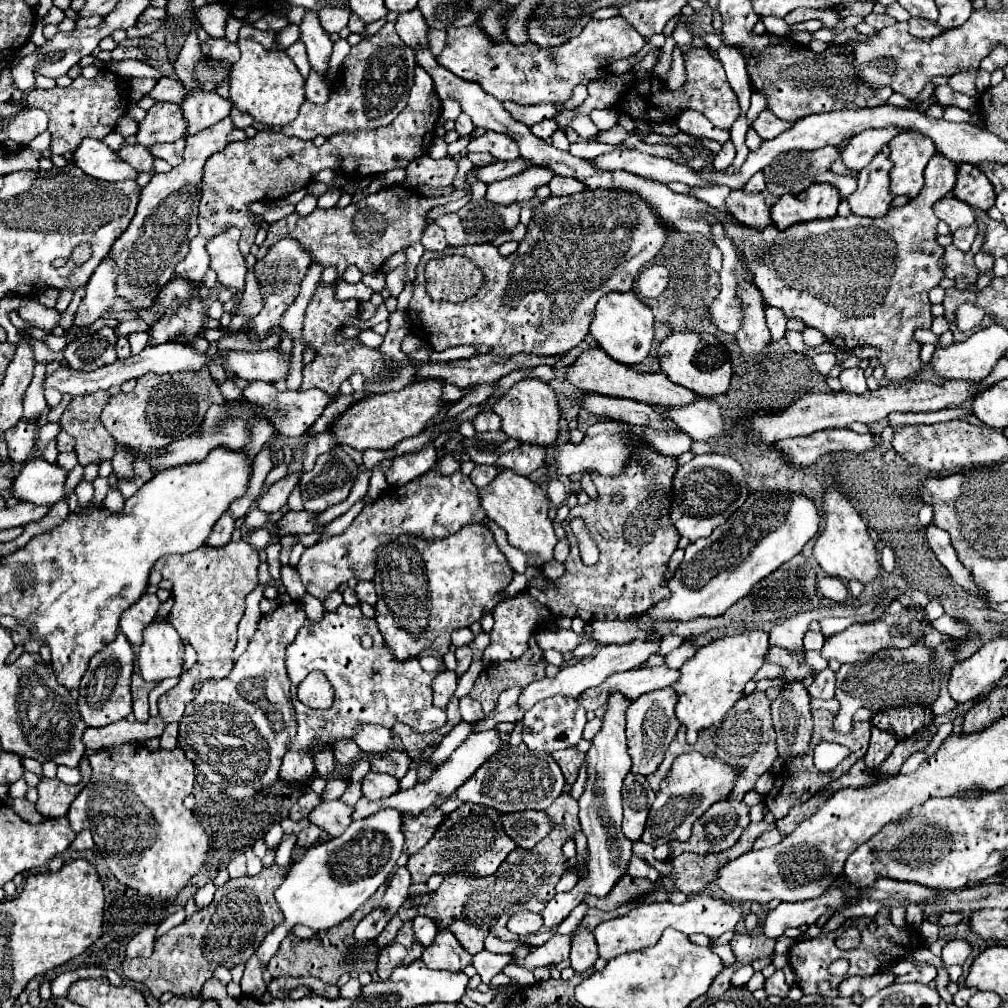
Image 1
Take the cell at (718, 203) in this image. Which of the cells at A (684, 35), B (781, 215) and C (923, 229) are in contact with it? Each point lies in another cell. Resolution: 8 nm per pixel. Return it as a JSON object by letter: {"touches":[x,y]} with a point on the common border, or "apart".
{"A":"apart","B":"apart","C":{"touches":[721,212]}}

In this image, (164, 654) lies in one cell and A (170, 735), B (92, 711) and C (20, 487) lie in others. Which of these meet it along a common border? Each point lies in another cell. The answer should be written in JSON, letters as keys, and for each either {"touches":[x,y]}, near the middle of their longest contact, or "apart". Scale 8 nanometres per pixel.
{"A":"apart","B":{"touches":[135,659]},"C":"apart"}

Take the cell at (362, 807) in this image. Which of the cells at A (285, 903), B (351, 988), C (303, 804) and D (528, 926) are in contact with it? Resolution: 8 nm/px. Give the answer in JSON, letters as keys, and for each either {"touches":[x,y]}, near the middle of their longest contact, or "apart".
{"A":{"touches":[377,811]},"B":"apart","C":"apart","D":"apart"}

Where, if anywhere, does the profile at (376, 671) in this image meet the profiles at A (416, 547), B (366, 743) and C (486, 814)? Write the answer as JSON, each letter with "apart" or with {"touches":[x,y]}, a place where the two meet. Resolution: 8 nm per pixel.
{"A":{"touches":[395,659]},"B":{"touches":[370,724]},"C":"apart"}

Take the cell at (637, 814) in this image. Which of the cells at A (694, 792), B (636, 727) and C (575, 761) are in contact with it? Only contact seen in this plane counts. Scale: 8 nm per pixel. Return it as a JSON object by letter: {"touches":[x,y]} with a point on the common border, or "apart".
{"A":{"touches":[647,816]},"B":{"touches":[638,773]},"C":"apart"}

